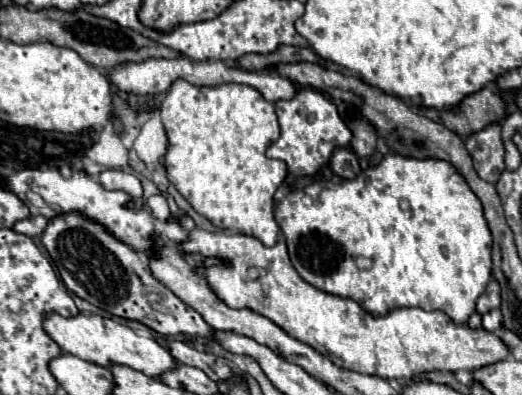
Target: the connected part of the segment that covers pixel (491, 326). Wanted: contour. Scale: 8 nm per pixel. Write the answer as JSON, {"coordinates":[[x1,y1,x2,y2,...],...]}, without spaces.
{"coordinates":[[499,310,487,312,487,314,483,316,483,328,485,328,487,332,493,332,493,330,501,328,501,312,499,312]]}

